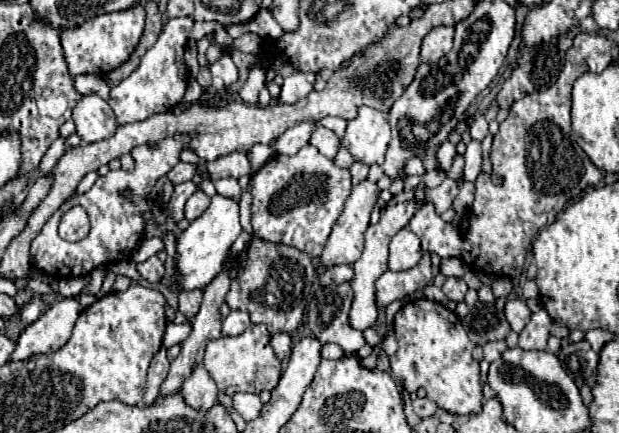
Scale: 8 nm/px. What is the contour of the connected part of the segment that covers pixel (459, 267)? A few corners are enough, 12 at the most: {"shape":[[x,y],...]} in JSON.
{"shape":[[457,257],[442,259],[440,271],[446,277],[462,278],[467,265]]}

